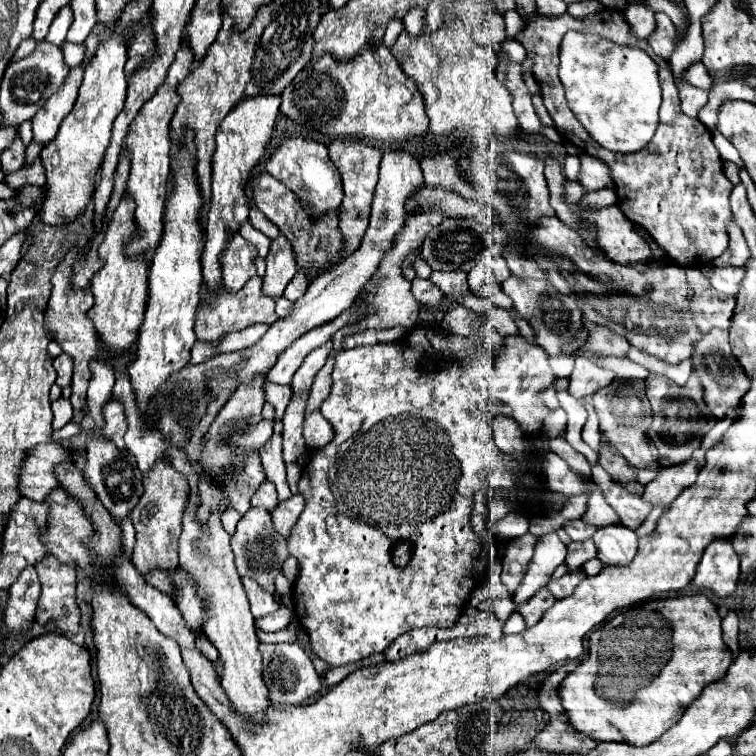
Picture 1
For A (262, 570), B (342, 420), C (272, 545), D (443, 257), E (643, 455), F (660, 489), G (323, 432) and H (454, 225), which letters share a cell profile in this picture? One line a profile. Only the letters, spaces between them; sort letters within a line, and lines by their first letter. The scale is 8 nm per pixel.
A C
B
D H
E
F
G

